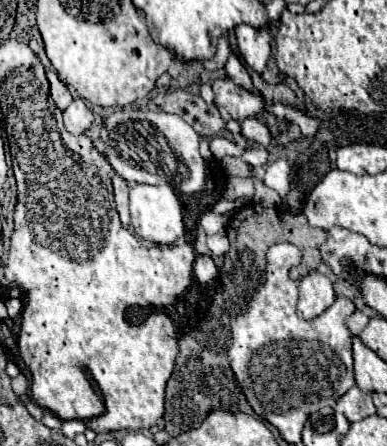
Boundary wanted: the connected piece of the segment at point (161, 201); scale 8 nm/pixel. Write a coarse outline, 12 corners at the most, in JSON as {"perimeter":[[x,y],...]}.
{"perimeter":[[131,186],[131,226],[153,244],[185,234],[171,186]]}

